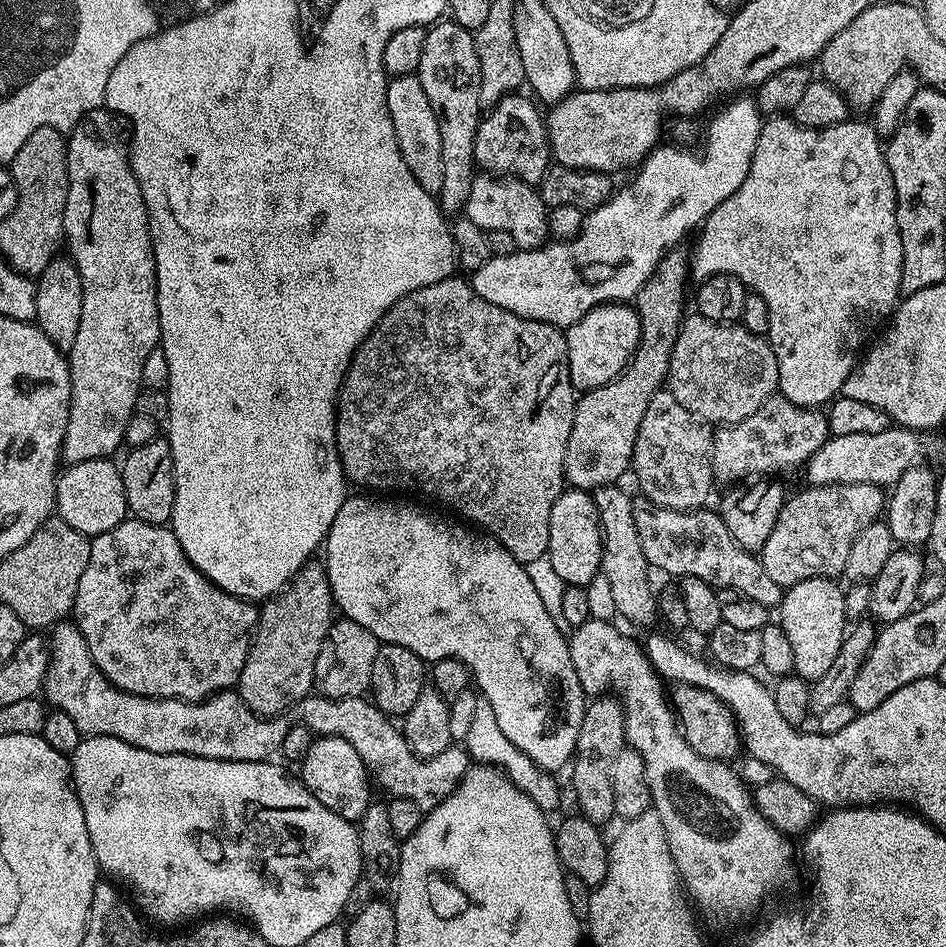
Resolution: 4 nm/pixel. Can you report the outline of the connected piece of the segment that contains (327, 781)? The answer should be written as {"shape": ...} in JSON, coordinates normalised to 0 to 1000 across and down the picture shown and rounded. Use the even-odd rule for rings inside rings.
{"shape":[[[334,777],[328,788],[328,796],[316,804],[316,823],[345,851],[345,855],[353,855],[357,864],[366,864],[378,868],[383,860],[387,860],[389,850],[394,848],[393,832],[389,829],[391,812],[385,808],[383,800],[378,800],[378,792],[366,784],[366,779],[356,777]]]}

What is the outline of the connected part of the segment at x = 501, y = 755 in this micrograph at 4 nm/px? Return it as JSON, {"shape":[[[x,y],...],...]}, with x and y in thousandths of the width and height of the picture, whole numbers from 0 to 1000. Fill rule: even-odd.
{"shape":[[[507,738],[497,771],[493,774],[488,786],[500,804],[527,811],[539,826],[543,826],[543,830],[548,830],[577,860],[584,860],[584,856],[591,851],[592,828],[588,825],[589,820],[570,811],[559,798],[548,792],[548,788],[543,788],[543,784],[539,784],[539,779],[535,779],[535,775],[531,775],[531,771],[526,768],[526,758],[522,758],[522,750],[518,750],[518,741]]]}

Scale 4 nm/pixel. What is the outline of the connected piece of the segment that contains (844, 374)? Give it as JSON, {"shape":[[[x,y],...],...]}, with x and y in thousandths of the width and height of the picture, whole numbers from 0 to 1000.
{"shape":[[[813,121],[803,132],[801,150],[797,154],[797,167],[793,171],[789,192],[784,192],[784,196],[780,196],[775,207],[764,211],[748,227],[738,248],[740,250],[736,253],[736,263],[730,263],[729,266],[729,291],[733,297],[749,296],[757,289],[772,289],[783,296],[792,309],[803,313],[805,319],[810,319],[810,327],[814,329],[814,344],[810,358],[818,370],[818,378],[822,378],[823,417],[844,429],[860,432],[866,432],[885,421],[892,413],[894,399],[905,390],[907,377],[923,358],[922,350],[926,345],[929,347],[946,331],[953,313],[951,299],[956,265],[947,229],[945,188],[941,184],[939,166],[932,155],[932,145],[926,140],[922,130],[916,126],[897,125],[888,131],[878,131],[872,135],[853,135],[845,131],[836,121]]]}

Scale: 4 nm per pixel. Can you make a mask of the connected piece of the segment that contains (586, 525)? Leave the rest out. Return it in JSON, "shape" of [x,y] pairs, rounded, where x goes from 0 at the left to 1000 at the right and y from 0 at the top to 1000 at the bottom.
{"shape":[[[598,517],[586,530],[586,539],[581,539],[581,572],[578,589],[585,595],[586,604],[596,612],[596,616],[619,619],[628,609],[635,607],[636,572],[638,565],[634,562],[634,540],[626,529],[626,520],[622,517]]]}

